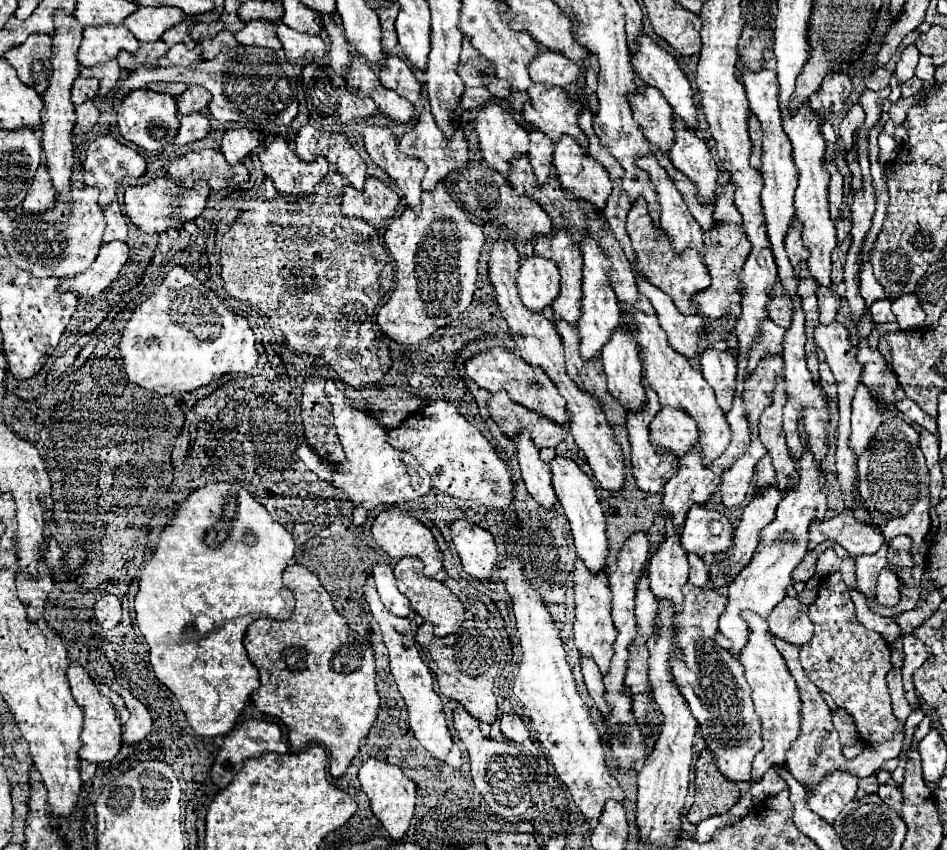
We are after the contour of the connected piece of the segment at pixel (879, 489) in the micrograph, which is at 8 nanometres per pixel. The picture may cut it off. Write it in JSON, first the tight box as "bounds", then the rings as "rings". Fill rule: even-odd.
{"bounds":[858,417,930,553],"rings":[[[888,417],[872,439],[872,449],[858,461],[858,487],[872,521],[892,541],[898,535],[912,539],[912,553],[918,553],[930,533],[930,477],[924,455],[918,447],[918,431],[898,417]]]}

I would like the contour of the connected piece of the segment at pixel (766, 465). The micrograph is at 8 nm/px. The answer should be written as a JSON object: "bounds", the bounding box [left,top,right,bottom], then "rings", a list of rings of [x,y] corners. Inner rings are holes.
{"bounds":[756,453,776,487],"rings":[[[768,453],[756,465],[756,487],[768,487],[768,485],[772,485],[774,477],[776,475],[774,475],[774,469],[772,469],[772,457]]]}

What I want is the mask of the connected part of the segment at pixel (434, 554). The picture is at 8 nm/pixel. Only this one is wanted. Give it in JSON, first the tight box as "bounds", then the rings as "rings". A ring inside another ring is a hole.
{"bounds":[370,511,444,577],"rings":[[[382,511],[382,513],[378,513],[378,517],[374,519],[370,531],[372,531],[372,537],[374,537],[376,545],[378,545],[388,557],[392,557],[394,561],[398,561],[398,559],[402,559],[402,557],[406,557],[406,555],[414,555],[414,557],[422,559],[422,563],[424,563],[424,571],[422,571],[422,573],[424,573],[424,575],[434,577],[434,575],[438,575],[438,573],[442,571],[442,567],[444,567],[444,555],[442,555],[442,549],[438,547],[436,537],[432,535],[432,531],[430,531],[426,525],[422,525],[422,523],[420,523],[418,519],[414,519],[412,515],[398,515],[398,513]]]}

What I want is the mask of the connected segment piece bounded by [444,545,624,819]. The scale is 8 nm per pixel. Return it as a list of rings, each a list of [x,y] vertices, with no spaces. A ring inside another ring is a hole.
[[[508,545],[506,551],[508,551],[508,559],[500,561],[498,569],[502,565],[504,567],[494,573],[492,581],[478,581],[478,585],[476,583],[472,585],[472,581],[444,579],[444,583],[458,597],[462,597],[464,605],[482,605],[482,609],[486,609],[488,613],[486,619],[494,619],[496,611],[502,611],[502,609],[512,611],[512,621],[518,629],[520,645],[522,645],[518,675],[514,677],[514,683],[512,683],[512,687],[516,687],[516,701],[520,701],[522,697],[522,703],[518,703],[516,713],[522,719],[526,719],[528,725],[532,725],[538,741],[548,743],[548,753],[554,763],[554,769],[564,775],[564,783],[568,785],[576,807],[584,813],[586,819],[598,819],[602,813],[604,801],[606,799],[622,801],[624,793],[620,785],[616,783],[616,779],[612,777],[612,773],[608,771],[608,767],[604,765],[600,733],[596,731],[592,717],[588,713],[588,707],[584,705],[582,697],[576,691],[572,671],[566,663],[566,651],[548,615],[548,609],[544,607],[542,597],[536,597],[536,591],[526,581],[522,565],[516,557],[516,549]],[[518,685],[524,685],[526,695],[522,695],[522,691],[518,693]]]

